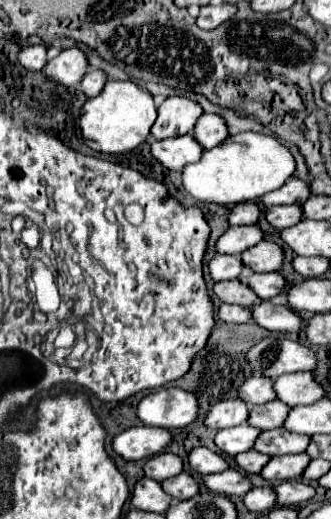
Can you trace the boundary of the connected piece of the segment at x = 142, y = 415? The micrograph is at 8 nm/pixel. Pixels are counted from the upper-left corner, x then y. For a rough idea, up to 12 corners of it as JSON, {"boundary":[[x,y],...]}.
{"boundary":[[159,389],[137,405],[143,425],[179,429],[197,419],[197,397]]}

